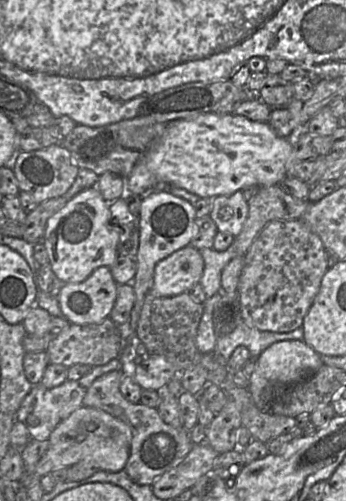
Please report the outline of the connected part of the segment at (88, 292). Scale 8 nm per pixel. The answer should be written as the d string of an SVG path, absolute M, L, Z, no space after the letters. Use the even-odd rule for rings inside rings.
M107 266L95 269L81 283L63 284L57 299L64 318L77 325L103 322L113 309L117 287Z

